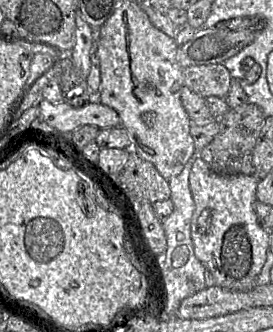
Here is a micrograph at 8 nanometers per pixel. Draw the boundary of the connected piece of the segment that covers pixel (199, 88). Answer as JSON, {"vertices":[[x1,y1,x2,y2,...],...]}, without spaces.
{"vertices":[[223,64,190,66,183,69,183,85,203,98,226,98,232,77]]}

